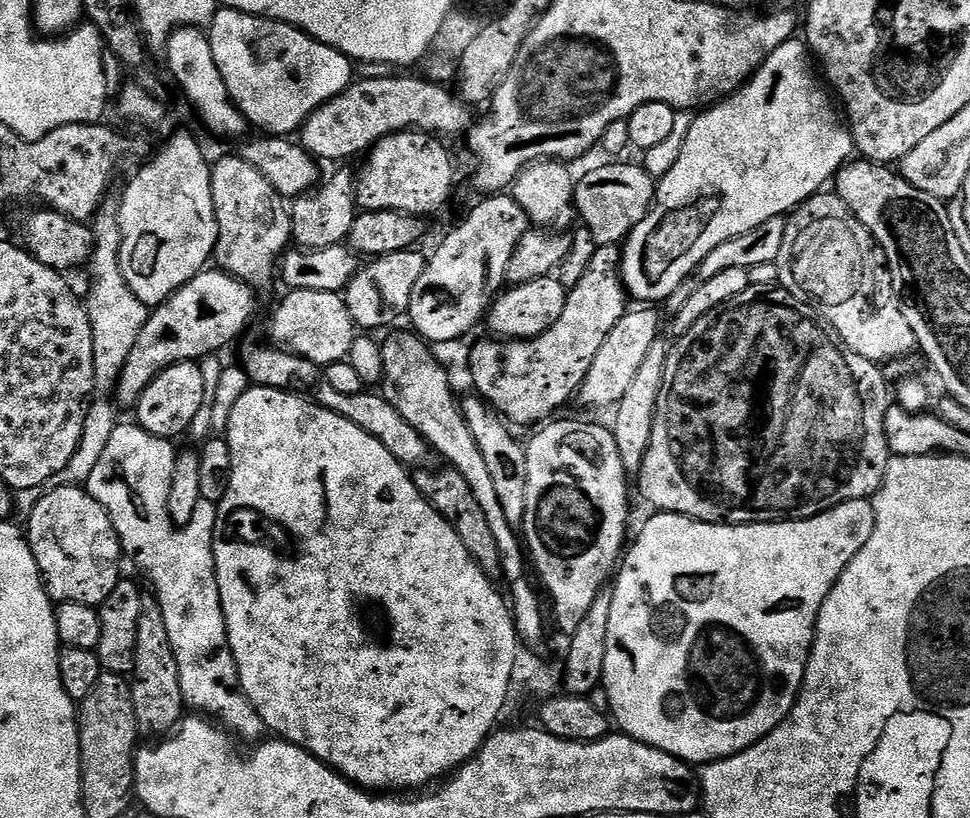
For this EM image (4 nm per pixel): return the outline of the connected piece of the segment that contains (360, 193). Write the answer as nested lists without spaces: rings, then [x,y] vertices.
[[[419,130],[395,132],[379,140],[367,153],[360,176],[358,172],[354,184],[357,205],[365,212],[407,212],[421,218],[442,211],[452,196],[452,183],[456,180],[452,156],[443,142]]]

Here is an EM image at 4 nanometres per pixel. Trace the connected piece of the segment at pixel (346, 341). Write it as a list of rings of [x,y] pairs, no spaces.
[[[301,288],[291,289],[287,295],[272,316],[271,343],[321,366],[347,360],[348,351],[356,340],[358,329],[350,318],[350,310],[343,295],[338,292]]]

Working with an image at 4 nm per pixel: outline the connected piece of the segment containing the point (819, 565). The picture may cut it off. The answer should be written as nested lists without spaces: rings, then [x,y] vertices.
[[[871,499],[851,500],[850,502],[842,502],[809,520],[782,520],[775,524],[704,524],[700,520],[693,520],[690,516],[679,516],[677,512],[657,511],[652,515],[656,516],[650,517],[645,522],[640,537],[636,541],[633,539],[630,547],[623,553],[622,563],[614,576],[614,587],[612,588],[614,603],[610,605],[610,631],[606,634],[606,666],[604,667],[604,683],[602,686],[608,695],[611,719],[614,721],[615,727],[616,724],[620,727],[617,729],[623,735],[634,738],[651,748],[662,750],[674,758],[683,760],[685,764],[703,766],[711,764],[713,760],[725,760],[750,746],[754,746],[759,740],[766,738],[766,734],[773,732],[791,714],[793,706],[796,705],[796,697],[800,694],[800,687],[804,684],[806,666],[812,653],[812,643],[816,641],[816,623],[820,617],[822,606],[826,602],[830,590],[834,590],[834,586],[840,575],[846,570],[846,566],[850,566],[850,562],[858,554],[858,550],[862,550],[862,546],[866,546],[866,542],[870,542],[870,534],[874,534],[874,510],[872,509]]]

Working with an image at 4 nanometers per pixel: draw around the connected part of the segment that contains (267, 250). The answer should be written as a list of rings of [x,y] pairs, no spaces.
[[[238,154],[222,157],[211,169],[214,214],[218,222],[215,267],[236,276],[252,289],[261,290],[277,279],[280,257],[292,240],[289,205],[261,172]]]

